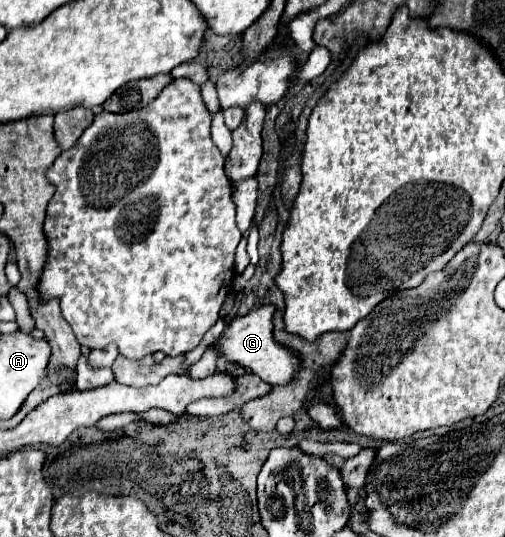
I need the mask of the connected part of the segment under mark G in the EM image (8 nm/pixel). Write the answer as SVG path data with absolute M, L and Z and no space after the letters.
M259 305L251 313L247 313L243 317L235 317L227 325L223 335L213 343L213 347L229 363L249 369L251 373L259 375L269 385L287 385L299 369L299 357L295 357L293 351L289 351L287 347L281 347L273 339L273 323L271 323L273 313L275 313L273 305Z

